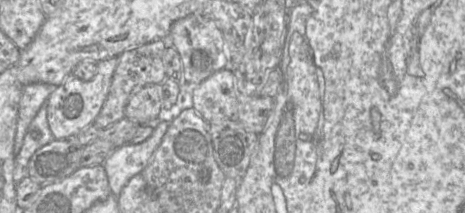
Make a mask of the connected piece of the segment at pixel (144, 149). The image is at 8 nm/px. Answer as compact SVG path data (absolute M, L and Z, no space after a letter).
M165 115L164 119L154 123L154 131L147 140L140 144L127 143L120 146L106 158L102 165L112 195L118 197L128 181L146 168L167 132L171 119Z

